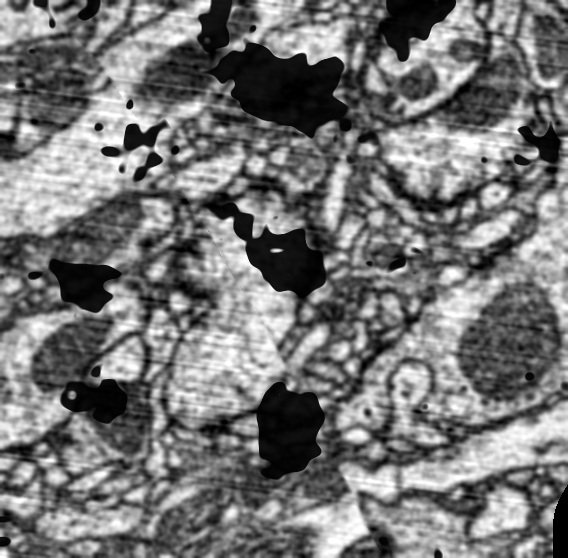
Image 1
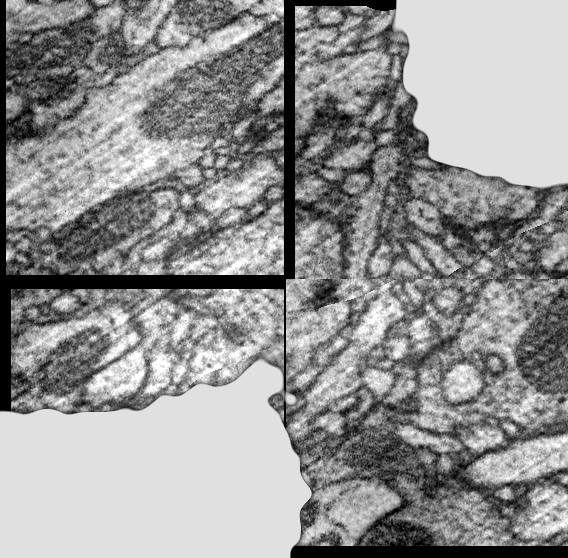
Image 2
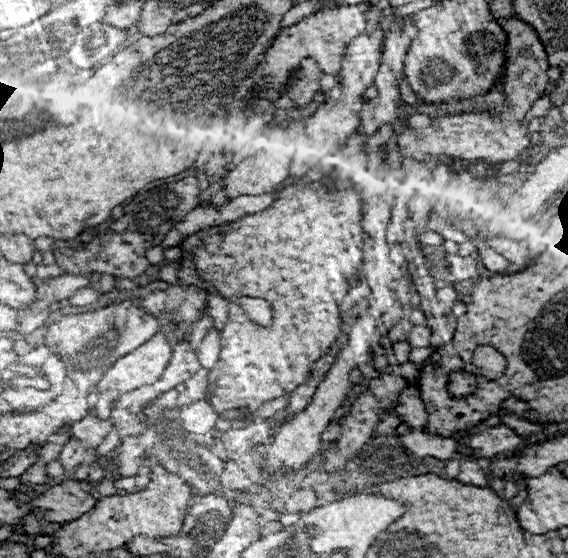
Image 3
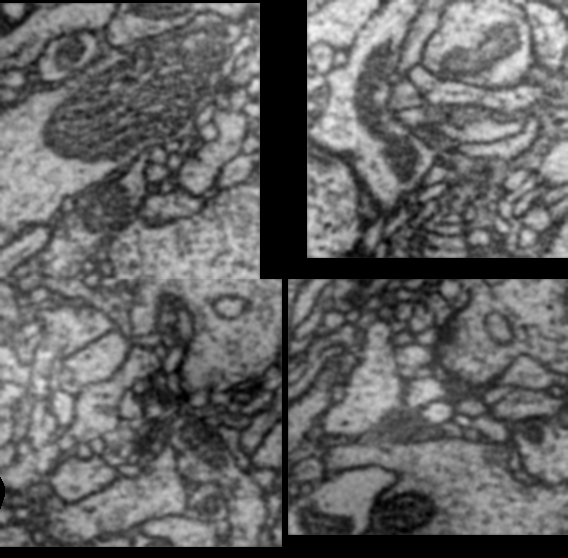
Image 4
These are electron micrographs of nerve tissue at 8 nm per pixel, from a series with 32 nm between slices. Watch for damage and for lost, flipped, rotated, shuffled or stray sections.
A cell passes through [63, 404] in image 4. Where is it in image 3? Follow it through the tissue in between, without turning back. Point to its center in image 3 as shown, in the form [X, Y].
[93, 430]

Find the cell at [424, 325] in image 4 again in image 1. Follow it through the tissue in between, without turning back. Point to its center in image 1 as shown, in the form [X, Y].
[338, 352]

